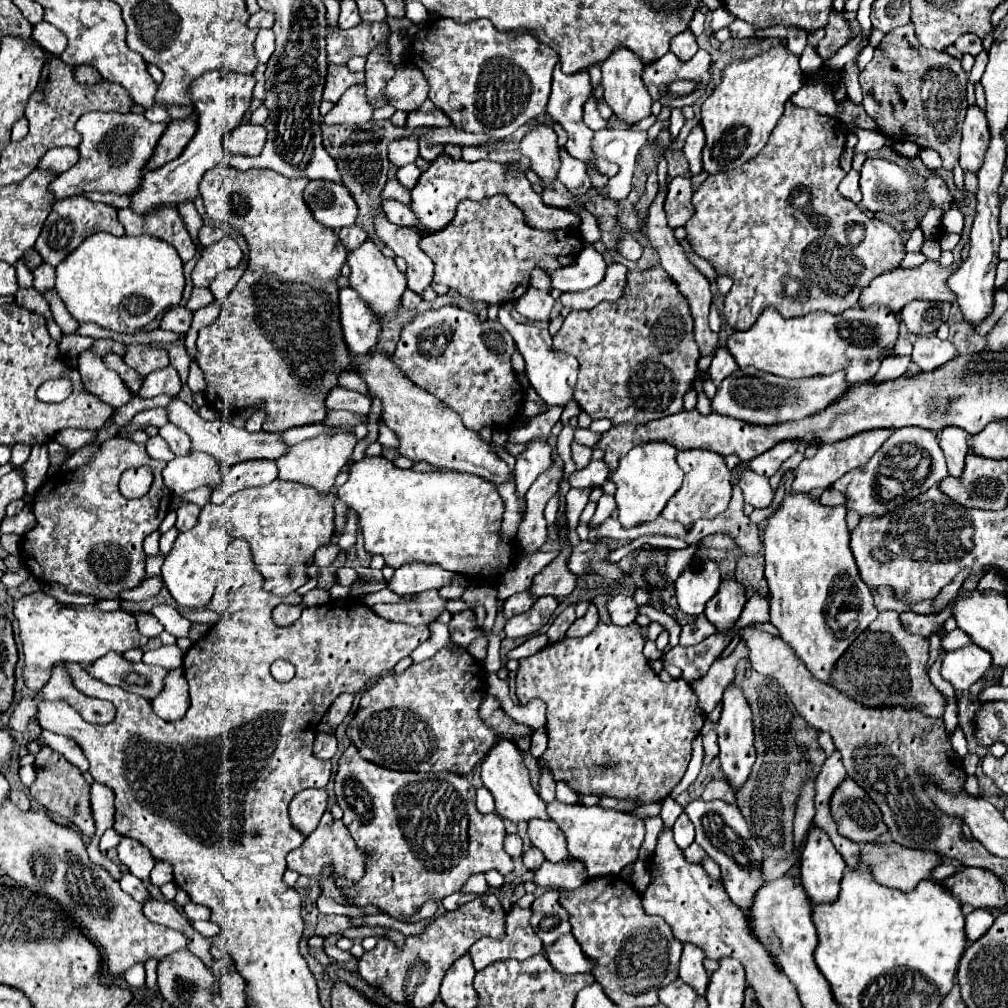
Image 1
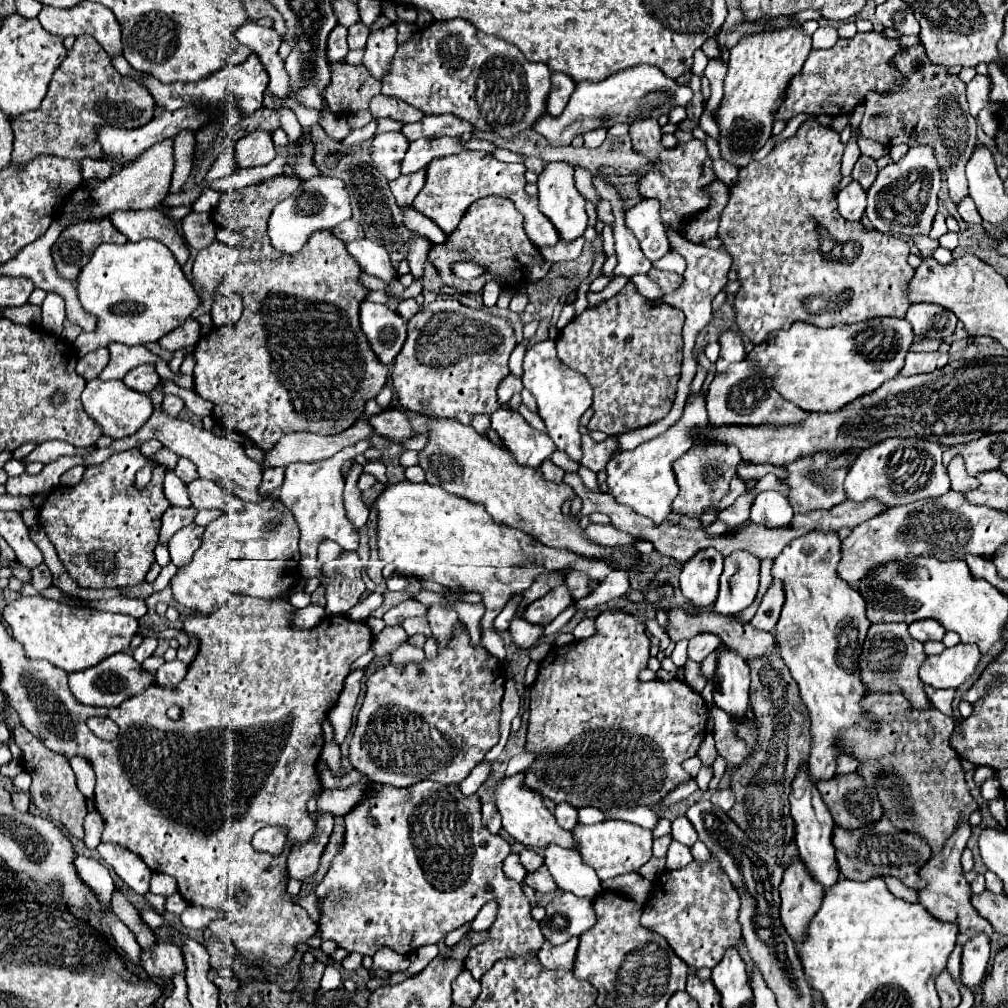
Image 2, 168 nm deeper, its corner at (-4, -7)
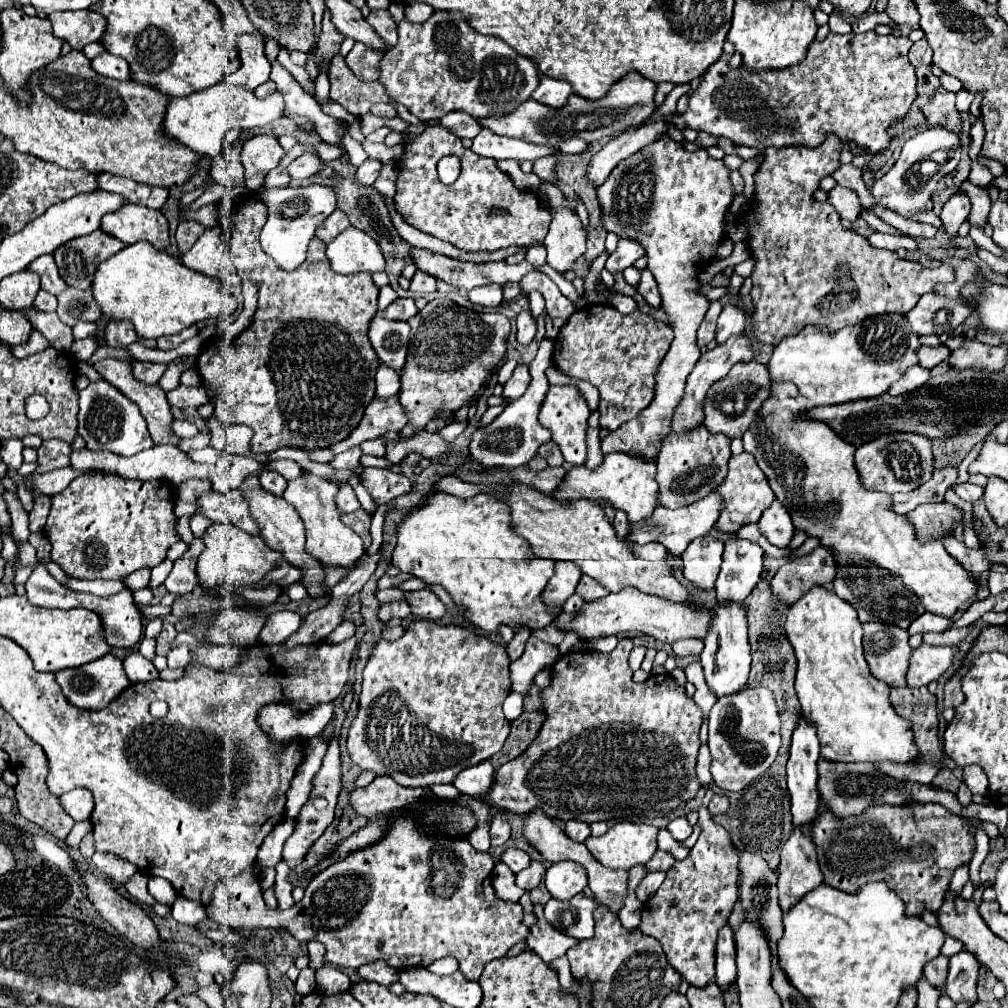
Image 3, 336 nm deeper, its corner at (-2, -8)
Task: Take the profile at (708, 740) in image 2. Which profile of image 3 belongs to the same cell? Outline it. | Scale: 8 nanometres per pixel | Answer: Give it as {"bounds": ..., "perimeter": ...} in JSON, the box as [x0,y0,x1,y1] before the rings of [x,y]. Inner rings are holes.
{"bounds":[639,806,737,988],"perimeter":[[[705,806],[699,808],[701,836],[684,860],[675,861],[667,870],[661,888],[643,904],[639,930],[653,936],[663,946],[669,964],[695,988],[705,988],[715,980],[715,942],[717,932],[727,924],[727,918],[737,900],[737,850],[729,832],[713,822]]]}

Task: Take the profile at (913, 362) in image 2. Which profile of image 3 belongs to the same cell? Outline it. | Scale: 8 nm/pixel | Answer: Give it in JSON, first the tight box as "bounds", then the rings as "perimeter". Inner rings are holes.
{"bounds":[889,366,929,396],"perimeter":[[[913,366],[909,368],[899,382],[895,382],[891,388],[889,388],[889,394],[891,396],[901,396],[901,394],[911,394],[911,392],[917,392],[923,382],[929,378],[929,370],[921,368],[921,366]]]}

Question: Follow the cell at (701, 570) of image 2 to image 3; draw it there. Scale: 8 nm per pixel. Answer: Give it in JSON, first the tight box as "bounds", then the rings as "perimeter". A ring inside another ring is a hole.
{"bounds":[681,534,723,590],"perimeter":[[[705,534],[693,542],[689,542],[687,550],[681,554],[683,558],[683,576],[691,584],[703,590],[711,590],[715,586],[719,566],[721,566],[723,542]]]}

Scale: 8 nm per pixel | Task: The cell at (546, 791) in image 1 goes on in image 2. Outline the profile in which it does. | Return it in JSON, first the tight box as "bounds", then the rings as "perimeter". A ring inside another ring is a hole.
{"bounds":[553,805,577,831],"perimeter":[[[555,805],[553,815],[555,815],[557,823],[567,831],[571,831],[577,823],[577,809],[571,807],[571,805]]]}

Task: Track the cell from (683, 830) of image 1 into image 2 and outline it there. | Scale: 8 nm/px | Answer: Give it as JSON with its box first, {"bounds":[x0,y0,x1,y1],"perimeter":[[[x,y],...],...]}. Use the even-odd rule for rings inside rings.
{"bounds":[671,817,697,847],"perimeter":[[[677,817],[671,825],[671,835],[675,841],[691,847],[697,841],[697,831],[693,829],[693,825],[689,823],[687,817]]]}

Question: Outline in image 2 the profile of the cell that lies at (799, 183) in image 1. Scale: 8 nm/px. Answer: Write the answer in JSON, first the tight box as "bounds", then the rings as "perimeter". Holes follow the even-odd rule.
{"bounds":[717,121,913,345],"perimeter":[[[805,121],[805,123],[801,123],[801,127],[797,129],[797,133],[793,137],[775,143],[773,151],[763,161],[751,161],[747,165],[747,169],[741,169],[737,181],[729,187],[729,203],[725,205],[725,209],[719,217],[717,239],[721,241],[719,249],[723,249],[731,255],[731,259],[733,259],[731,269],[737,273],[737,281],[741,283],[741,287],[735,295],[735,303],[733,303],[735,323],[737,323],[739,331],[743,335],[747,335],[749,341],[755,343],[755,345],[765,341],[777,329],[789,329],[791,323],[795,323],[795,321],[807,321],[807,323],[813,323],[817,327],[833,327],[833,325],[839,325],[839,323],[851,325],[851,323],[865,321],[865,319],[871,319],[871,317],[905,317],[905,313],[907,313],[909,301],[905,299],[905,287],[907,287],[909,279],[913,277],[913,267],[907,263],[907,257],[909,257],[907,241],[901,239],[901,237],[879,233],[877,229],[865,229],[861,221],[847,221],[837,211],[835,189],[841,183],[843,147],[845,145],[843,145],[843,141],[841,141],[841,137],[835,129],[819,125],[817,121]]]}

